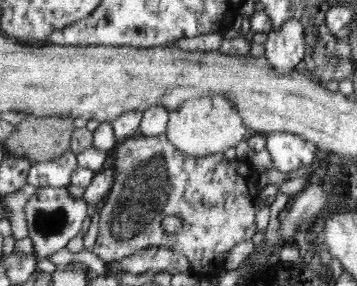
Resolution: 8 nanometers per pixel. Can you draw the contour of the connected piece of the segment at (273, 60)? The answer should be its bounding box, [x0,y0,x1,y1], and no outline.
[264,19,305,75]

